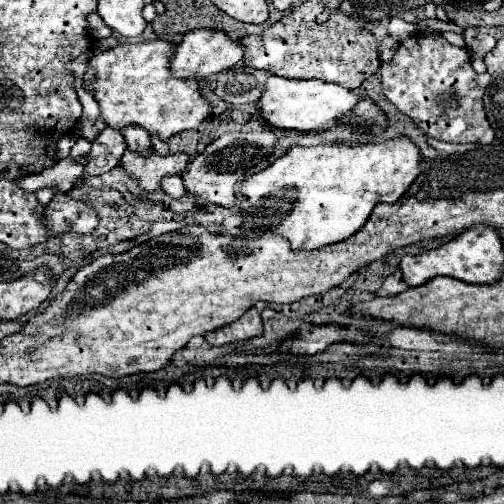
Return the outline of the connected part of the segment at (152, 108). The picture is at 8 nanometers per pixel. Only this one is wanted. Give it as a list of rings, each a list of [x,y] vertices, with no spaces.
[[[157,35],[153,41],[143,43],[119,43],[89,59],[95,69],[95,99],[99,101],[101,115],[113,129],[123,129],[129,123],[145,127],[149,133],[157,133],[163,141],[171,135],[197,129],[199,123],[211,113],[211,103],[201,95],[199,81],[195,77],[177,79],[171,71],[171,59],[175,55],[175,43]]]

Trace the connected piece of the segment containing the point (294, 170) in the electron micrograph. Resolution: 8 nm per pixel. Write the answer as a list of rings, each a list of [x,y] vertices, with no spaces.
[[[399,135],[383,143],[365,143],[365,145],[327,143],[327,141],[313,147],[293,145],[293,149],[289,149],[273,165],[243,181],[241,193],[247,199],[241,209],[245,215],[243,229],[255,229],[255,227],[275,229],[277,233],[283,233],[283,237],[287,237],[291,241],[291,247],[295,249],[319,249],[323,245],[343,241],[365,225],[377,203],[399,201],[399,197],[419,177],[421,159],[423,157],[419,147],[407,135]]]

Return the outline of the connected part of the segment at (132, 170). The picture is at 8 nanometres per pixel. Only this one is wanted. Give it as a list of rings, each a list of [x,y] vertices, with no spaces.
[[[125,151],[121,157],[123,169],[139,181],[139,187],[145,191],[155,191],[161,185],[161,179],[165,175],[181,173],[189,163],[187,153],[169,153],[165,157],[159,157],[157,151],[151,151],[149,155],[141,155],[135,151]]]

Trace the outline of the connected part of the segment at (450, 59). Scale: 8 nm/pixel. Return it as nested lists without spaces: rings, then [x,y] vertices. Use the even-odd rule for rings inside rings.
[[[413,35],[407,41],[399,43],[393,59],[389,63],[381,63],[383,75],[383,93],[387,99],[407,117],[411,117],[425,135],[447,141],[447,143],[491,143],[495,133],[483,111],[483,91],[491,81],[491,75],[479,75],[471,67],[471,57],[467,49],[449,45],[441,35]]]

